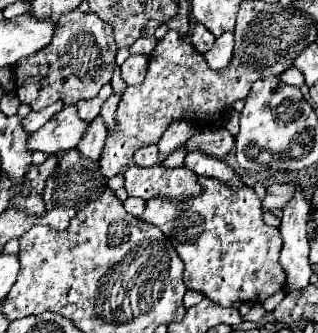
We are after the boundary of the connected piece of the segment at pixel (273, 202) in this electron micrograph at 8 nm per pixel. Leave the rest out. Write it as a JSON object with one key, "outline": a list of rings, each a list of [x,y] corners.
{"outline":[[[273,183],[267,187],[267,197],[263,199],[263,211],[283,209],[285,203],[293,197],[295,187],[291,183]]]}

